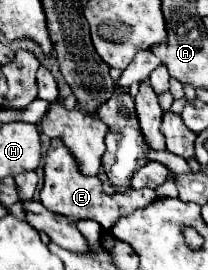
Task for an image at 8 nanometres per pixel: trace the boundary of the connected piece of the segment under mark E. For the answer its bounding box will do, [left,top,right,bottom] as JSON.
[41,138,157,230]

